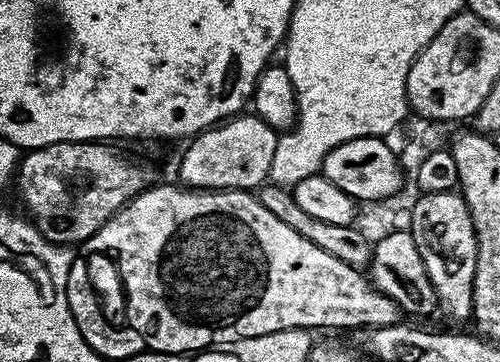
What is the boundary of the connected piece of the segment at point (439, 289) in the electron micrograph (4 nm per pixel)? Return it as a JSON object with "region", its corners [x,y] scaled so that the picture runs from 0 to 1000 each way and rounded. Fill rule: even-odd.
{"region":[[[912,525],[886,533],[842,533],[822,561],[822,622],[818,641],[826,649],[830,688],[838,688],[838,710],[846,710],[846,732],[854,743],[854,765],[862,765],[862,787],[874,812],[880,856],[890,856],[898,881],[936,884],[946,865],[946,779],[950,776],[950,721],[954,718],[954,646],[942,610],[942,588],[926,547]]]}

